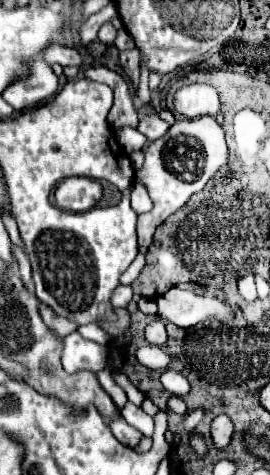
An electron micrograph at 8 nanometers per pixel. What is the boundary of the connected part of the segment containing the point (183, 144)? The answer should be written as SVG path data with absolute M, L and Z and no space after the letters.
M203 116L197 120L177 120L165 136L151 142L151 146L145 150L143 168L139 170L139 176L145 182L149 196L153 200L153 210L141 214L137 222L141 252L147 252L149 244L153 242L155 228L163 224L167 216L185 206L195 192L203 190L209 178L225 164L227 164L225 134L211 116Z

